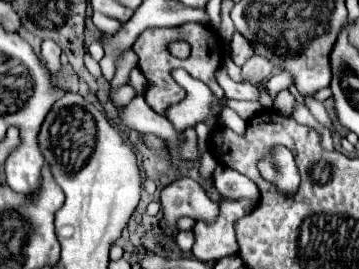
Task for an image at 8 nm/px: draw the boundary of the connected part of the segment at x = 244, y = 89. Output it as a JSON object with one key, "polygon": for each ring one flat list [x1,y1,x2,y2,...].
{"polygon":[[225,66,217,72,217,82,225,90,225,98,233,98,233,100,257,100,257,96,259,96,257,86,253,86,249,82,233,82,227,76,227,72,225,72]]}

